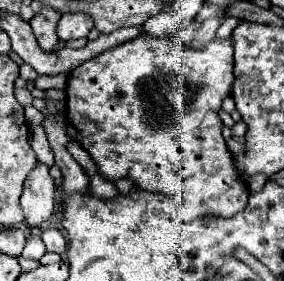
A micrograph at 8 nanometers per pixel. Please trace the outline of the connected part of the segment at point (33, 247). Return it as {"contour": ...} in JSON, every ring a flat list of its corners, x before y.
{"contour":[[30,237,22,251,22,255,28,259,40,259,44,253,46,253,46,249,44,249,44,243,40,237]]}

